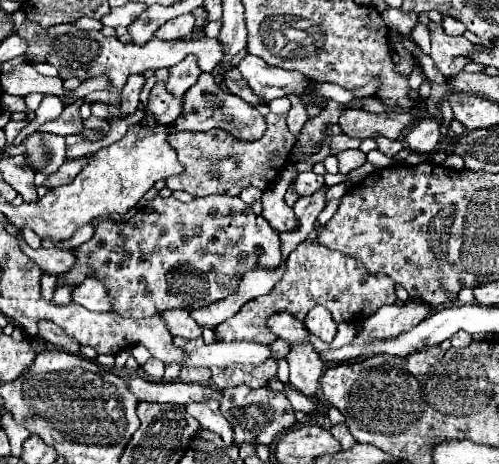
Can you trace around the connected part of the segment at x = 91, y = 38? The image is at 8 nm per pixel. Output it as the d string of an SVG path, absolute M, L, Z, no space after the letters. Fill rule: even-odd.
M24 21L18 29L16 35L28 43L26 57L30 63L50 63L54 67L72 67L74 77L80 81L88 81L92 77L106 75L112 83L114 93L120 93L122 87L126 85L126 79L130 75L144 73L146 69L160 69L160 67L172 67L180 63L186 55L196 55L198 65L202 71L214 71L216 65L222 63L224 59L224 47L218 39L180 39L180 41L160 41L160 39L150 39L146 45L124 45L118 41L118 37L106 37L102 31L84 31L72 23L60 23L54 27L40 27L32 21Z

